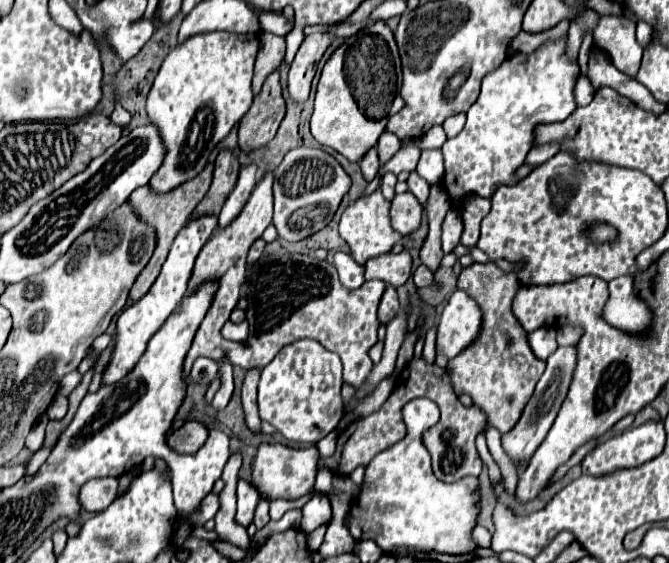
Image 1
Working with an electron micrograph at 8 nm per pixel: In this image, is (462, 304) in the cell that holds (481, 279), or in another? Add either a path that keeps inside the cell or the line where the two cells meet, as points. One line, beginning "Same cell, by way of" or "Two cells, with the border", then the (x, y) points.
Two cells, with the border (450, 359), (456, 358), (458, 354), (467, 350), (483, 333), (482, 309), (469, 294), (457, 289)

